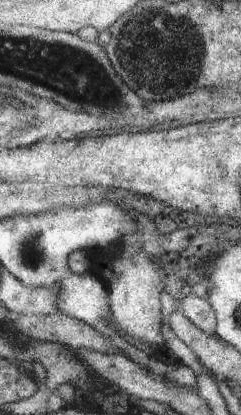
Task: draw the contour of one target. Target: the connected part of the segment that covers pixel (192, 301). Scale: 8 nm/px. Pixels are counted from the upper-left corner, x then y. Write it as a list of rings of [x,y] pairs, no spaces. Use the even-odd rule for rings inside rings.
[[[191,291],[190,294],[179,299],[177,309],[186,318],[192,320],[198,328],[208,332],[210,336],[216,336],[218,340],[223,340],[217,332],[217,317],[214,308],[206,298],[200,298]]]

